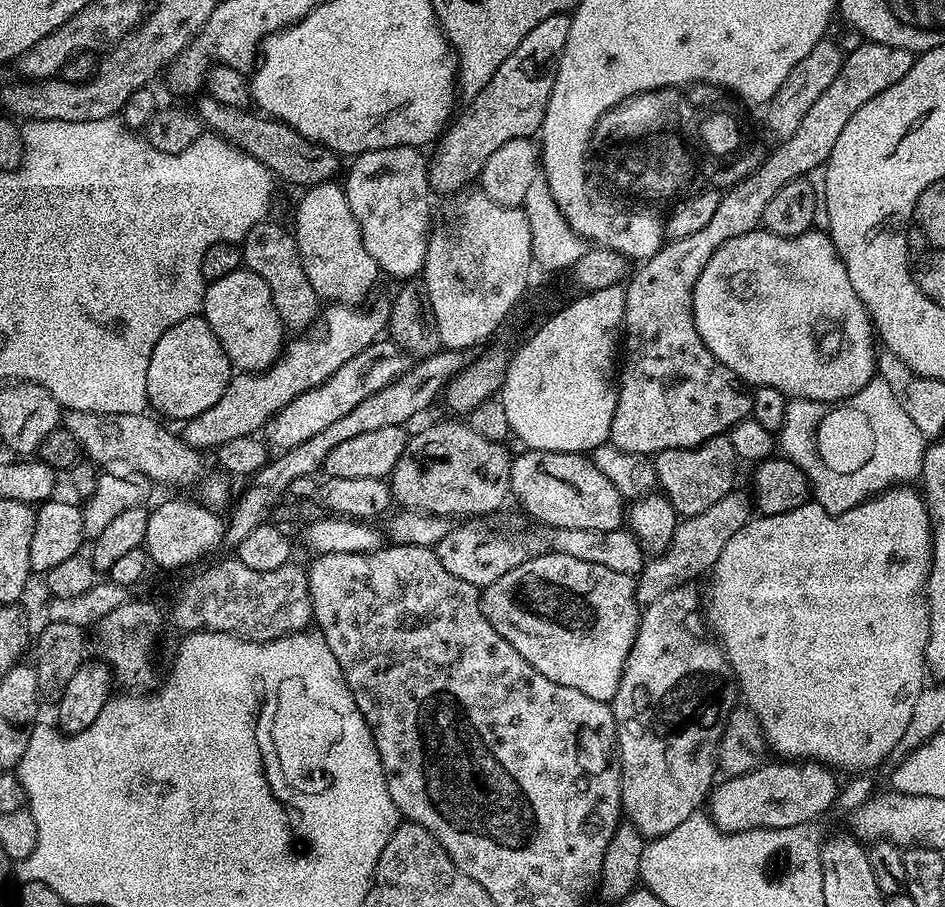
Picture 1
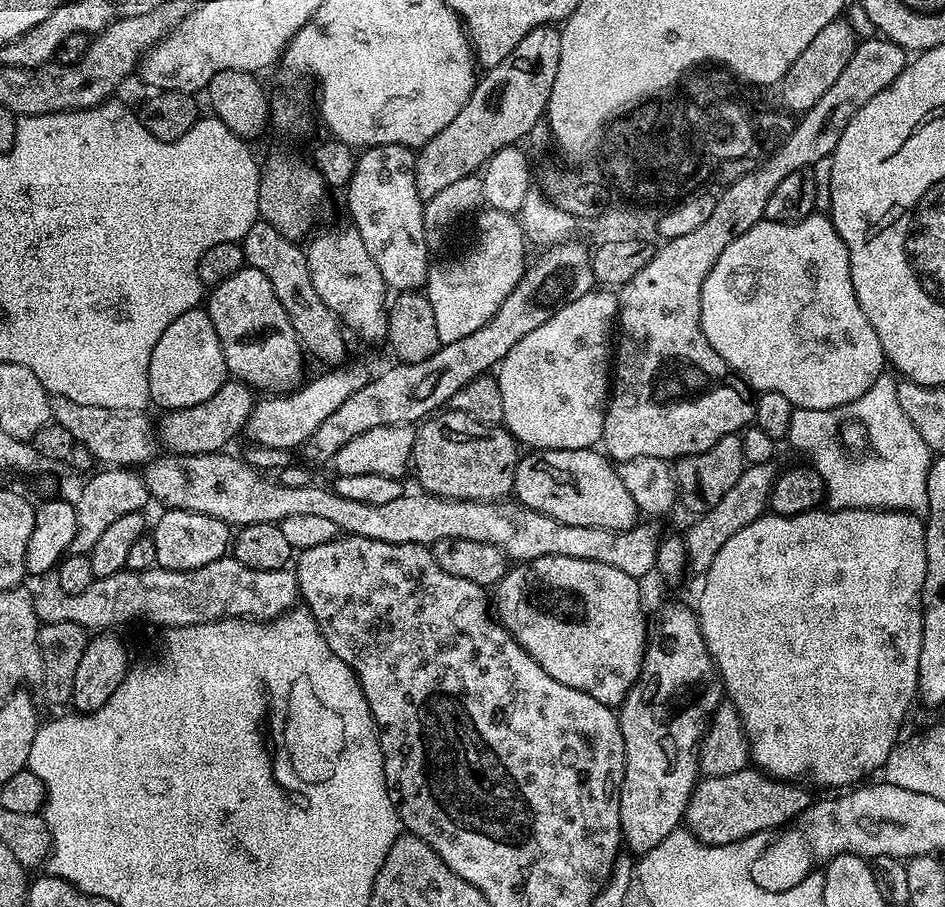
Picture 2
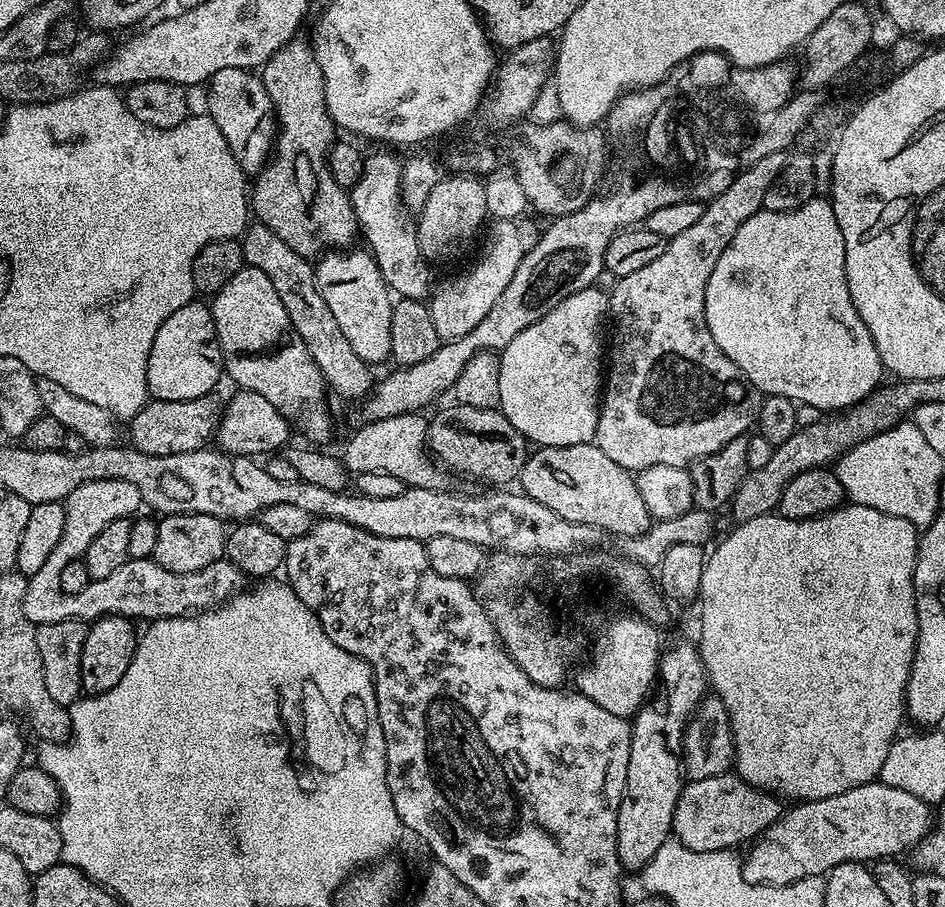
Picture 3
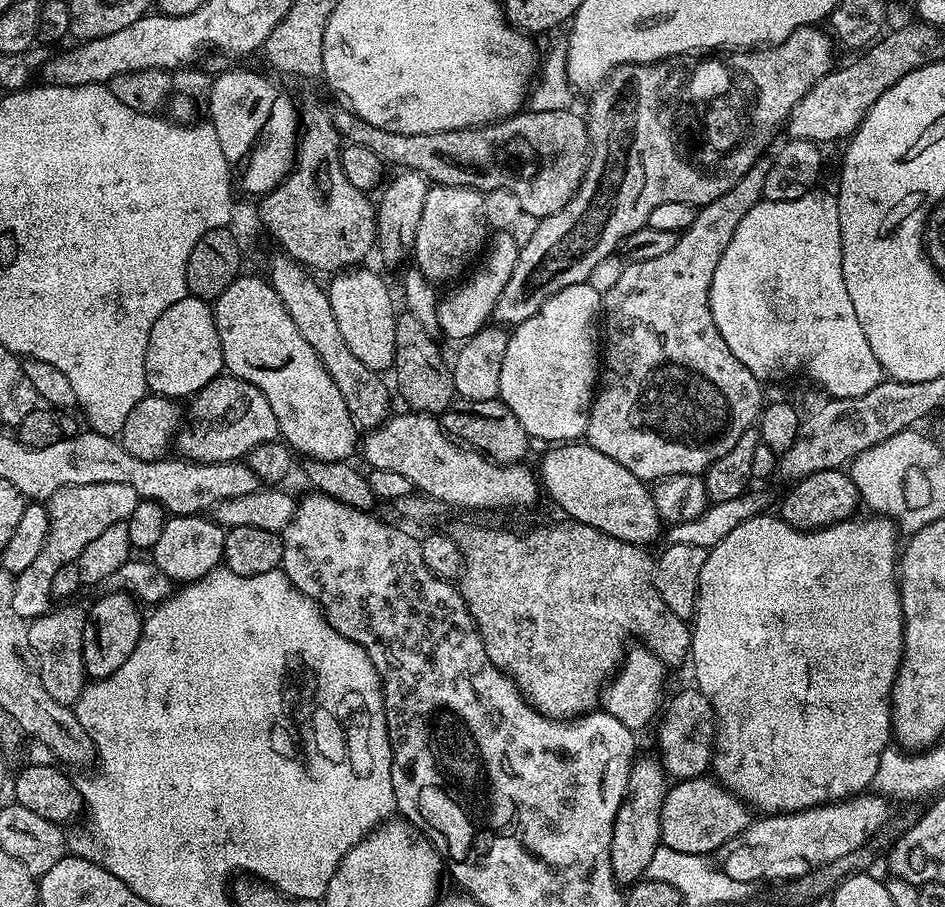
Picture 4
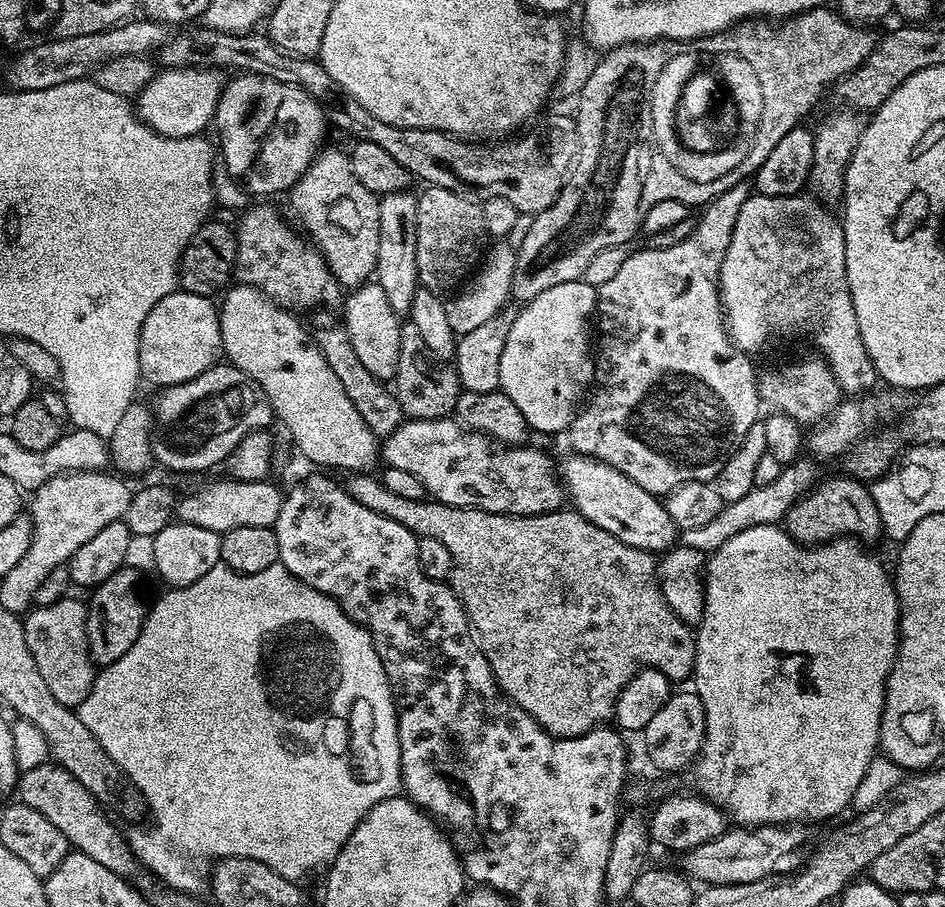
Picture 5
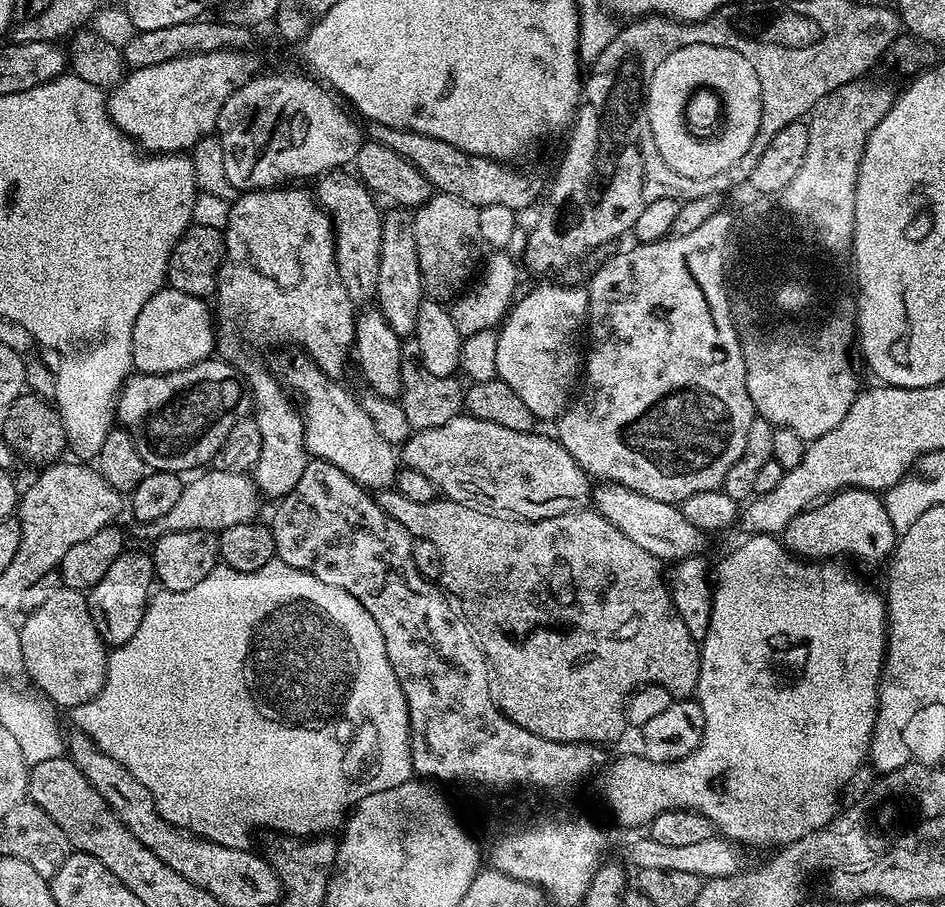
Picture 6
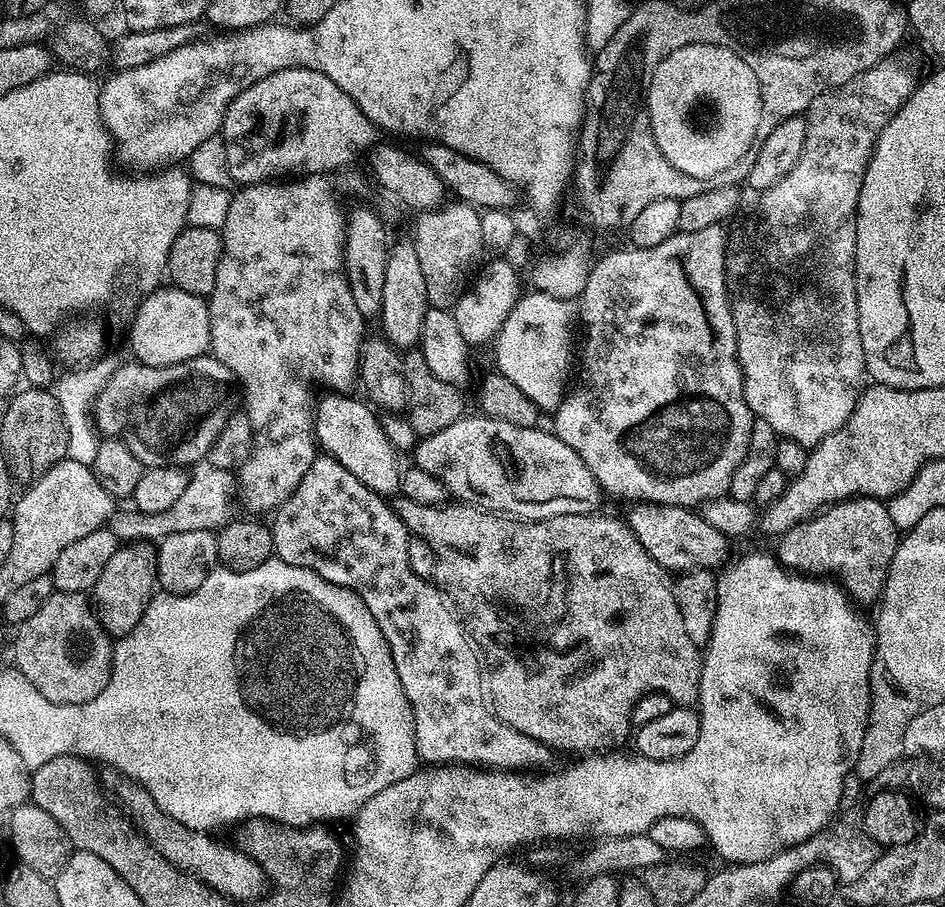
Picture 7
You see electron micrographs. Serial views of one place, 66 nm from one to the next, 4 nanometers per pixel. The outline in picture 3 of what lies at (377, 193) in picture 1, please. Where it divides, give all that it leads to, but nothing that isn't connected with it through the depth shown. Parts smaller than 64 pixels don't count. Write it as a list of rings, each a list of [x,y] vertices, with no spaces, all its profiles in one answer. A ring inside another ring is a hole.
[[[380,151],[384,152],[376,152],[365,159],[362,174],[350,189],[358,232],[368,243],[365,244],[367,251],[375,258],[378,270],[391,291],[405,300],[427,301],[434,288],[433,269],[418,246],[416,225],[400,197],[402,160],[392,153],[395,151]]]

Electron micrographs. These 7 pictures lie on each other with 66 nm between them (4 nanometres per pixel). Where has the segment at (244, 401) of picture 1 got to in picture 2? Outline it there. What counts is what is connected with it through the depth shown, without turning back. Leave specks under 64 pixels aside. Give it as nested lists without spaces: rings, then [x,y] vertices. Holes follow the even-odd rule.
[[[229,378],[223,386],[206,402],[198,402],[198,406],[189,408],[173,408],[165,411],[158,420],[158,440],[164,444],[169,453],[177,456],[197,456],[222,452],[229,447],[228,443],[237,435],[243,433],[246,422],[250,418],[252,408],[256,405],[257,397],[253,389],[243,384],[241,380]]]

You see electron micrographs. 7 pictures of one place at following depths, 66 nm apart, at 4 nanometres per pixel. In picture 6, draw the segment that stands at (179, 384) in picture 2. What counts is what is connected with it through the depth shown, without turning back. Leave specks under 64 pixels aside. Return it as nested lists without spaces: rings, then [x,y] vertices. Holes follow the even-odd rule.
[[[165,286],[142,306],[142,314],[134,322],[132,335],[132,367],[137,373],[149,376],[150,374],[170,374],[174,370],[186,370],[198,362],[209,359],[218,344],[218,332],[214,327],[214,316],[203,299],[199,296],[182,294],[182,290],[174,290]]]

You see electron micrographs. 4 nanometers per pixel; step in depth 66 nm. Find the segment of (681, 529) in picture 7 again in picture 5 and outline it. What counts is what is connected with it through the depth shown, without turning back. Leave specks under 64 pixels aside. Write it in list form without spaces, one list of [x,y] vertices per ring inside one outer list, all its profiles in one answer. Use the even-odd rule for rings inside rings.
[[[568,454],[564,465],[562,463],[559,465],[558,471],[571,507],[590,522],[594,522],[594,526],[606,530],[606,534],[614,534],[614,538],[618,538],[638,550],[646,550],[653,554],[663,554],[677,543],[678,529],[674,518],[670,518],[670,514],[666,510],[664,500],[642,490],[642,486],[638,486],[638,482],[630,482],[630,478],[626,478],[626,474],[622,474],[622,470],[614,470],[614,466],[606,466],[606,462],[589,456]]]

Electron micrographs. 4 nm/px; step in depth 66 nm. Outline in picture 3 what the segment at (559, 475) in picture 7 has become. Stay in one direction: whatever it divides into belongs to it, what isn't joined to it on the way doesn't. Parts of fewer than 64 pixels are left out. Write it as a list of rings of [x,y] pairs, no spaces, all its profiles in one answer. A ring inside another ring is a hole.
[[[415,412],[382,418],[378,422],[361,423],[360,429],[344,444],[342,459],[349,473],[394,474],[410,488],[444,488],[443,467],[428,450],[428,420]]]

